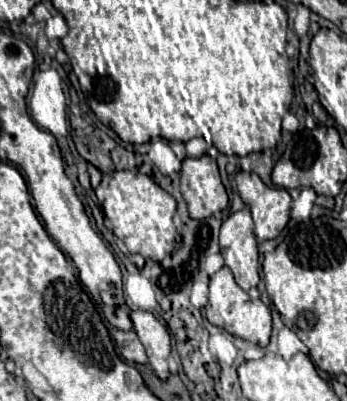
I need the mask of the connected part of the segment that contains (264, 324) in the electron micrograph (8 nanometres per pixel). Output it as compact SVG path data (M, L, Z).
M224 266L220 268L212 278L210 278L210 298L208 298L208 304L204 308L204 316L208 318L208 322L224 328L226 332L230 332L232 336L238 336L238 338L244 338L252 344L258 344L258 346L266 346L268 340L270 340L270 330L272 330L272 316L270 316L270 310L262 304L260 299L258 285L246 292L242 290L230 268Z

